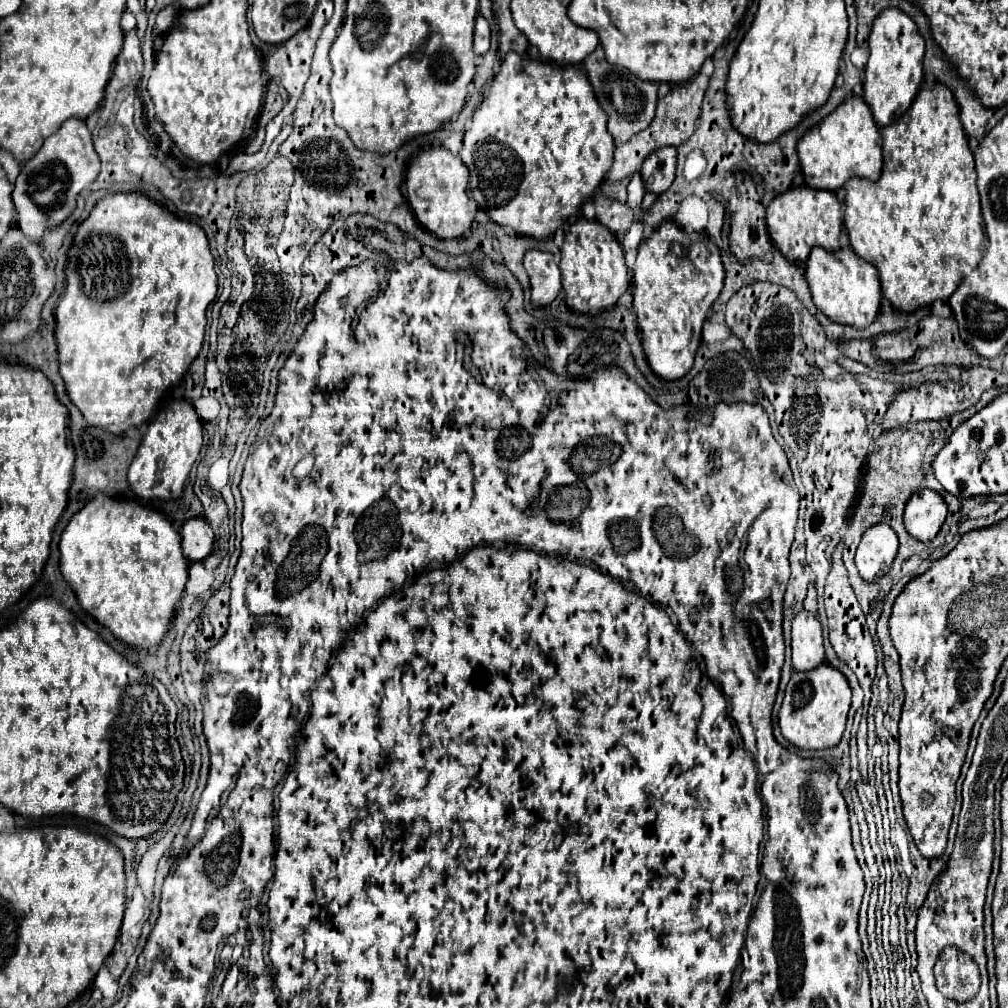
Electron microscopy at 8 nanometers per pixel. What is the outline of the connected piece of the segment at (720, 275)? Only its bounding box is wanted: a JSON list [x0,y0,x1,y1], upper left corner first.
[634,221,724,381]

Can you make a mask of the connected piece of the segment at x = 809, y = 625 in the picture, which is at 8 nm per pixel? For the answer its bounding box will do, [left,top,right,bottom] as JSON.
[792,611,822,671]

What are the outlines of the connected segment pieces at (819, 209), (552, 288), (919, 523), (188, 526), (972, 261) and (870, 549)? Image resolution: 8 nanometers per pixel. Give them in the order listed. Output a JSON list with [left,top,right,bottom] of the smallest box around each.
[[766,187,842,263],[524,251,560,307],[904,489,948,541],[182,517,214,561],[844,83,984,311],[856,525,898,581]]

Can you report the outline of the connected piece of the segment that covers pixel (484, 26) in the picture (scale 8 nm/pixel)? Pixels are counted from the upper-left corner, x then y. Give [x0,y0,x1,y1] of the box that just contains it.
[474,15,490,55]

